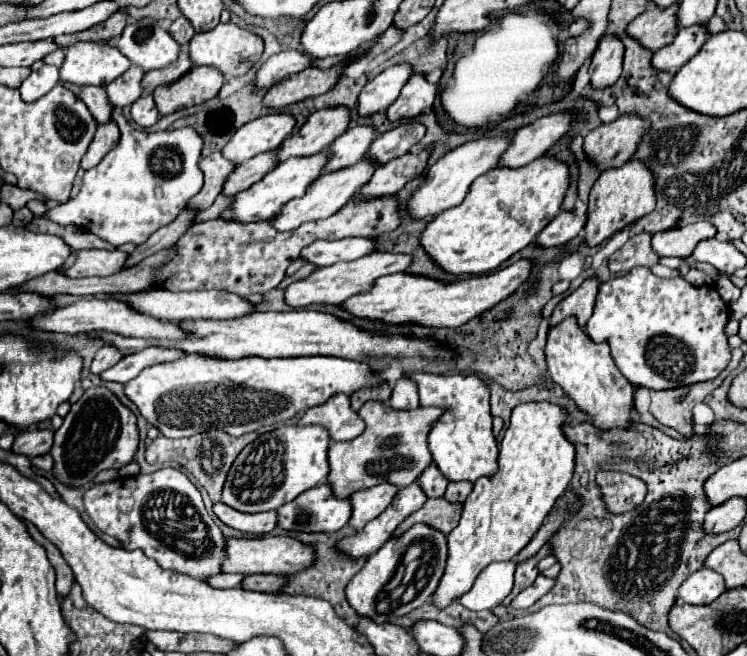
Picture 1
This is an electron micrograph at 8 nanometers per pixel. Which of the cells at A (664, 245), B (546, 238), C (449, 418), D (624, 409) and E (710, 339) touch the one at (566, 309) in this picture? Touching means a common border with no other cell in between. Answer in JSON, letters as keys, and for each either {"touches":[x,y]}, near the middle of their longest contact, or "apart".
{"A":"apart","B":"apart","C":"apart","D":{"touches":[569,317]},"E":{"touches":[593,306]}}

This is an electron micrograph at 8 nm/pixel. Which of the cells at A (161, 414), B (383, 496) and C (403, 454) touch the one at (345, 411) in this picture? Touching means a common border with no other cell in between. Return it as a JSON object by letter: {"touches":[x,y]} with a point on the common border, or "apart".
{"A":{"touches":[322,403]},"B":"apart","C":{"touches":[355,436]}}

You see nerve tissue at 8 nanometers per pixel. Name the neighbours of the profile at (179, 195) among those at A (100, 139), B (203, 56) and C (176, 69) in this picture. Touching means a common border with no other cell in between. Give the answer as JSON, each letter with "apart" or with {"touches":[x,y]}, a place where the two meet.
{"A":{"touches":[113,148]},"B":"apart","C":"apart"}

